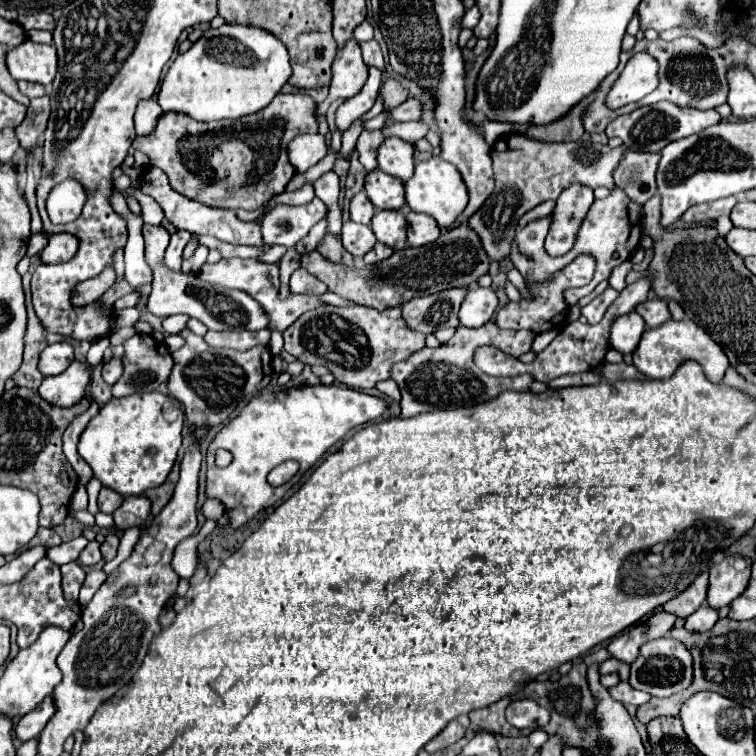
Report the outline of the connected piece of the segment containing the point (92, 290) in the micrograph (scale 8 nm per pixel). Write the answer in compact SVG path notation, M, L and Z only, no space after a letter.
M106 268L106 272L102 272L100 276L90 278L90 280L84 280L82 284L74 286L70 302L72 302L74 306L86 306L86 304L98 300L114 282L116 282L114 268Z

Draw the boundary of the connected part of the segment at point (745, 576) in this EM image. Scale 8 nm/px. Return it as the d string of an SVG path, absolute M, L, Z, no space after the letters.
M730 554L722 562L714 564L710 568L708 604L718 610L740 596L750 582L750 566L752 560L740 554Z

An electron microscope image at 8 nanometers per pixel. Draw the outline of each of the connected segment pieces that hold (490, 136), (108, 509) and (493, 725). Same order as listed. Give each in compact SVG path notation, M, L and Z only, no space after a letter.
M484 120L484 134L486 134L486 142L492 146L494 140L498 140L498 136L504 136L506 132L512 132L514 124L502 124L496 120Z
M102 488L98 494L98 508L104 514L112 514L114 510L118 510L118 506L122 504L122 496L118 496L118 492L110 492L110 488Z
M502 698L498 700L496 704L490 704L486 708L480 708L480 710L474 710L470 712L470 720L472 724L480 726L482 730L490 730L494 734L504 734L504 736L518 736L518 730L514 726L510 726L504 718L504 710L506 706L512 702L512 698Z

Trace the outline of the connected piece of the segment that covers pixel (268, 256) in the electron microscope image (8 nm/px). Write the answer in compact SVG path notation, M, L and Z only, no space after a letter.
M274 245L274 247L270 248L270 250L267 250L258 256L257 260L268 264L277 263L285 254L285 252L286 248L284 246Z

